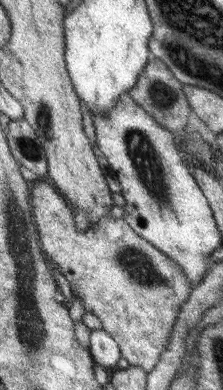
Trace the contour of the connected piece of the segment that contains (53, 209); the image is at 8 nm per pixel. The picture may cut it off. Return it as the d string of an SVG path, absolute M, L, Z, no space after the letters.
M48 179L35 181L31 194L35 222L38 223L39 234L42 235L43 250L69 281L71 286L67 292L80 298L87 313L97 315L102 320L103 331L120 346L122 357L130 365L141 367L149 374L161 360L161 354L166 350L172 334L171 329L174 329L183 304L193 292L186 272L169 255L163 254L153 243L149 244L147 239L138 235L124 218L101 217L88 229L78 230L73 219L75 209Z

